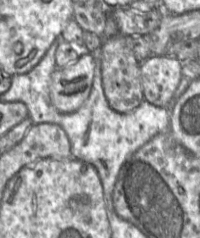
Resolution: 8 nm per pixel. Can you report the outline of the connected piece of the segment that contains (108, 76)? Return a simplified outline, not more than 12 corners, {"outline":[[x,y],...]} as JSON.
{"outline":[[116,34],[99,49],[109,106],[143,100],[140,63]]}

